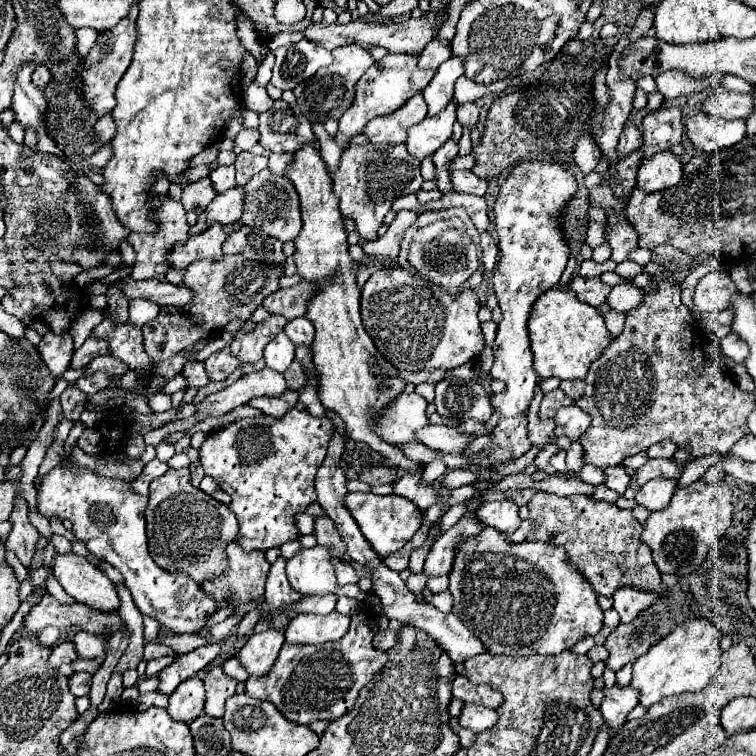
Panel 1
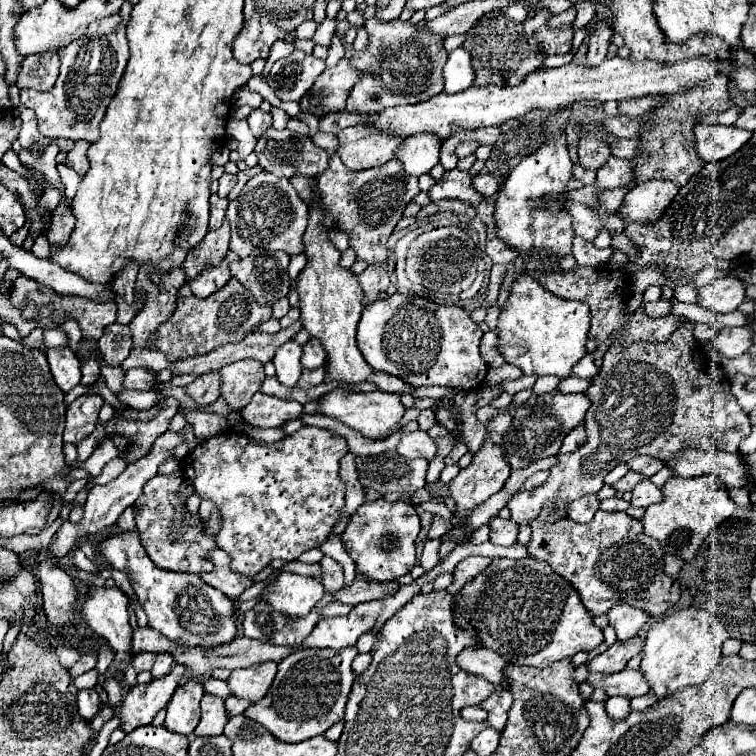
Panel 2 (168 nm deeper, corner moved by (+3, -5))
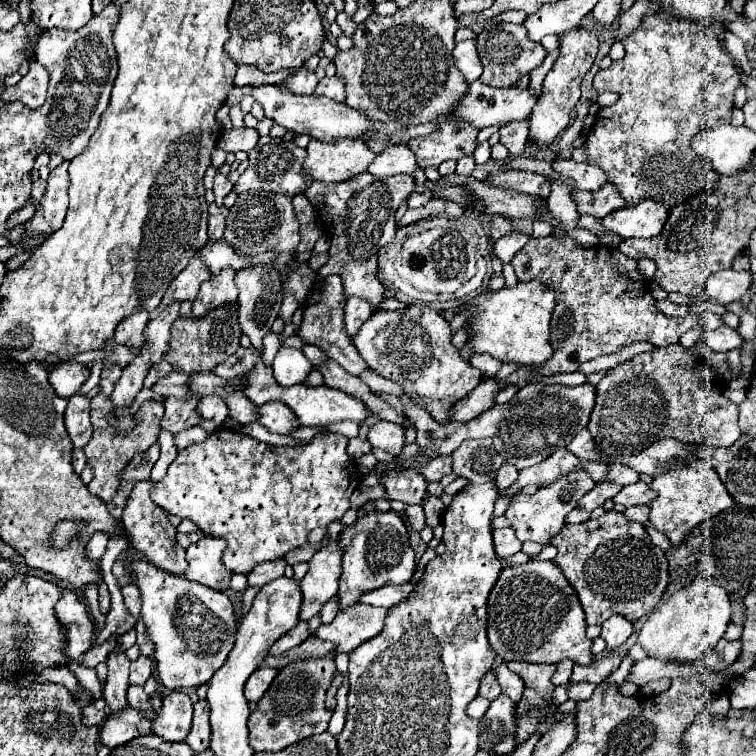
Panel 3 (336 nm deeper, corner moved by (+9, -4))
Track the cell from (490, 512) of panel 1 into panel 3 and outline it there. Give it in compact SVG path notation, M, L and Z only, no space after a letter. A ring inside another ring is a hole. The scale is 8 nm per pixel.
M505 527L505 529L493 529L493 545L495 545L495 553L499 557L509 557L521 551L521 541L515 535L513 527Z

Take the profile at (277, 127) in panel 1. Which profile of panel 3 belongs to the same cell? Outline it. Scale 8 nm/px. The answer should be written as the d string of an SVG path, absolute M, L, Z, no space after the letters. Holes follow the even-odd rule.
M269 135L261 137L257 147L249 151L249 167L247 167L247 171L235 183L237 193L255 191L255 189L265 189L265 191L273 191L273 193L287 193L289 197L297 195L297 193L303 193L313 183L313 177L303 173L305 155L307 155L307 151L303 147L297 147L291 141L273 139Z

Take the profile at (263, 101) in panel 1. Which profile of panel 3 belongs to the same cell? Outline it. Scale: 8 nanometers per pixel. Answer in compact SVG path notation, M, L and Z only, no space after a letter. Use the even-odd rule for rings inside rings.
M239 127L239 129L229 129L221 135L219 139L219 147L233 153L233 151L249 151L257 145L259 141L259 133L257 129L249 129L249 127Z

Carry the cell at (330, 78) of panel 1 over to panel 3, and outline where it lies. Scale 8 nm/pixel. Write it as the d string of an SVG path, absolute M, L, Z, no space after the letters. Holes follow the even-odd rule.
M337 75L323 77L315 89L315 95L325 95L333 101L345 101L345 81Z

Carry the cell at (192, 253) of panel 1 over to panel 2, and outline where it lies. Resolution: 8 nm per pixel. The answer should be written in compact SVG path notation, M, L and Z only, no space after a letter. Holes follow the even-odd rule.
M229 252L219 266L205 270L205 272L199 274L195 280L191 280L189 286L191 286L193 294L195 294L197 298L207 298L209 294L215 294L221 286L225 286L225 284L229 282L229 278L231 278L229 262L237 262L237 254L235 254L235 252Z

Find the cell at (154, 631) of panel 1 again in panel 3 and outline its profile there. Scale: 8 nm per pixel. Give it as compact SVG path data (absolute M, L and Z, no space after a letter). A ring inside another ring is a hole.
M129 583L129 585L123 587L123 599L125 599L125 607L129 609L129 613L131 613L135 619L139 619L141 611L141 595L139 589L135 589L133 583Z

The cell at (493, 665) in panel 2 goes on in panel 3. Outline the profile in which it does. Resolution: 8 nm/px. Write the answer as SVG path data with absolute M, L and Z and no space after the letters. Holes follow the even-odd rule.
M503 661L499 667L493 669L493 675L497 677L497 681L499 681L499 685L501 685L501 691L503 691L505 695L509 695L509 697L517 703L519 697L523 695L523 681L521 681L521 677L519 677L517 673L509 671L505 661Z

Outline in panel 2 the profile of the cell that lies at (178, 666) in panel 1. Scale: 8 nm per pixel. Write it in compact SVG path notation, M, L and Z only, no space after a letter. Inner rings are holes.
M175 664L171 674L167 674L165 678L155 678L149 684L133 686L119 708L121 730L129 734L139 726L149 726L157 716L157 712L167 706L183 676L185 676L185 666Z

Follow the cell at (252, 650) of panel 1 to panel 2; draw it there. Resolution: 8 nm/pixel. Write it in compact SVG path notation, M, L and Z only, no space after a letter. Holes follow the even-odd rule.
M265 662L265 664L257 664L251 668L231 672L231 678L227 684L229 684L233 696L247 698L251 702L259 702L267 694L269 686L275 678L275 672L277 672L277 664Z

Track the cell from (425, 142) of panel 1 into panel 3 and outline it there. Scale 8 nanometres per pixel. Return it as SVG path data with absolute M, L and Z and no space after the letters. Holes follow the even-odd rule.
M391 145L375 157L371 169L367 171L377 177L391 177L395 173L415 175L417 167L417 157L407 145Z

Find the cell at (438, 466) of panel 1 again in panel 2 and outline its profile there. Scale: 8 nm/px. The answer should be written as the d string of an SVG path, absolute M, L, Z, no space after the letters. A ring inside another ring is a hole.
M415 430L415 432L403 432L397 444L397 452L403 458L425 458L433 460L437 454L437 444L429 438L427 432Z

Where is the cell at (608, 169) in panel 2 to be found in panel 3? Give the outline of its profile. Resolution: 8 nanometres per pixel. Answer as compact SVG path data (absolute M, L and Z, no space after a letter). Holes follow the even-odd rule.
M605 183L597 191L579 191L577 189L571 193L571 197L577 203L581 215L593 215L597 219L603 219L607 213L627 205L623 201L621 193L611 183Z

